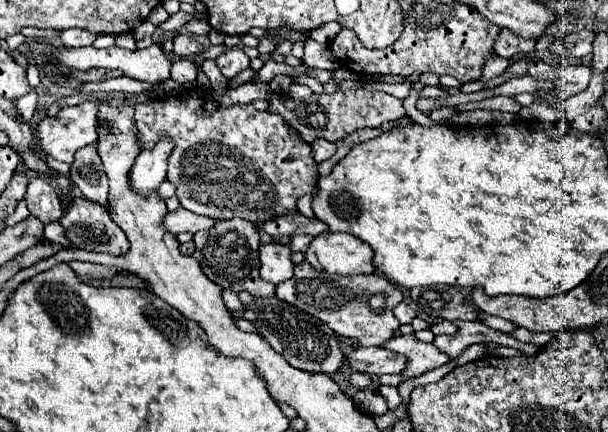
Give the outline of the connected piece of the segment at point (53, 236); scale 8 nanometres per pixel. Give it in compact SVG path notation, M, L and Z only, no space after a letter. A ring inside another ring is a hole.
M49 222L49 224L45 226L45 238L47 238L49 242L57 242L57 244L61 244L61 246L75 248L75 246L67 240L65 230L63 230L63 226L61 226L59 222Z

